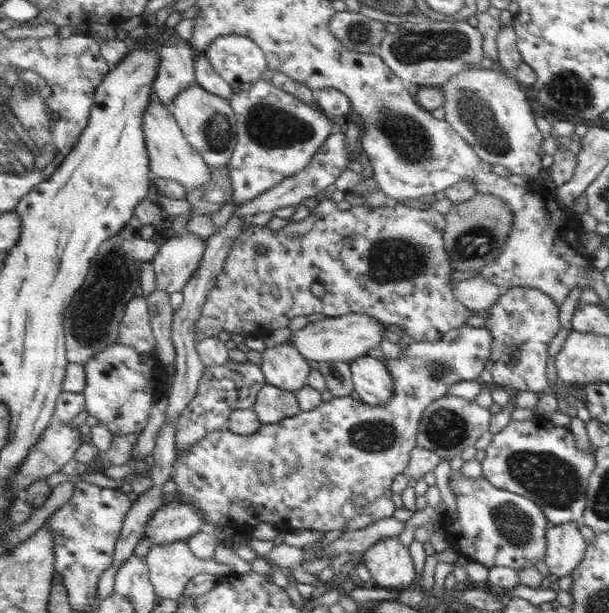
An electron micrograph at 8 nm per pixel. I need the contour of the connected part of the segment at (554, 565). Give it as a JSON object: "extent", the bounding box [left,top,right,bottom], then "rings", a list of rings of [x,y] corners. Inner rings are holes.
{"extent":[545,522,587,578],"rings":[[[579,522],[551,525],[546,531],[545,565],[558,578],[569,575],[583,559],[587,542],[579,533]]]}

